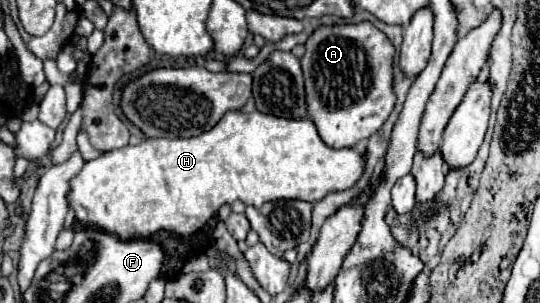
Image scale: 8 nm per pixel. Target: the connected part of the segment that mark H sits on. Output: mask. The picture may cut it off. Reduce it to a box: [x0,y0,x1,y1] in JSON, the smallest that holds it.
[67,111,363,241]

